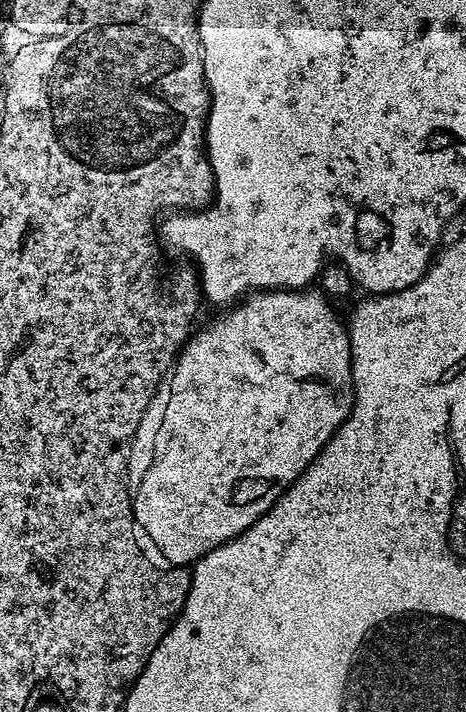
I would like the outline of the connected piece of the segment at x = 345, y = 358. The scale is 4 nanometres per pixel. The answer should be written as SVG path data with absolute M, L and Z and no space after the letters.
M309 286L303 290L269 290L251 293L231 305L221 316L216 316L201 332L185 341L174 362L171 373L172 386L156 438L152 442L152 462L134 494L132 509L137 527L149 536L151 542L165 556L172 566L192 566L207 552L240 536L262 514L266 514L278 502L278 498L294 481L318 458L326 442L346 422L352 409L354 385L352 383L352 342L348 338L348 328L336 313L337 306L324 292Z

